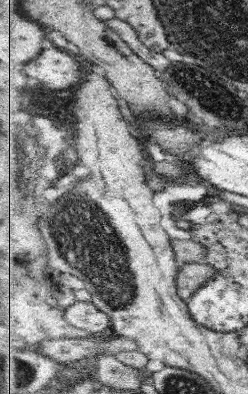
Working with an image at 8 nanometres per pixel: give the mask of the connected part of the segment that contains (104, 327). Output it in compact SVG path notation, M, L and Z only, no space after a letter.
M76 301L66 309L66 318L73 326L87 329L93 338L105 337L111 326L110 318L92 301Z

